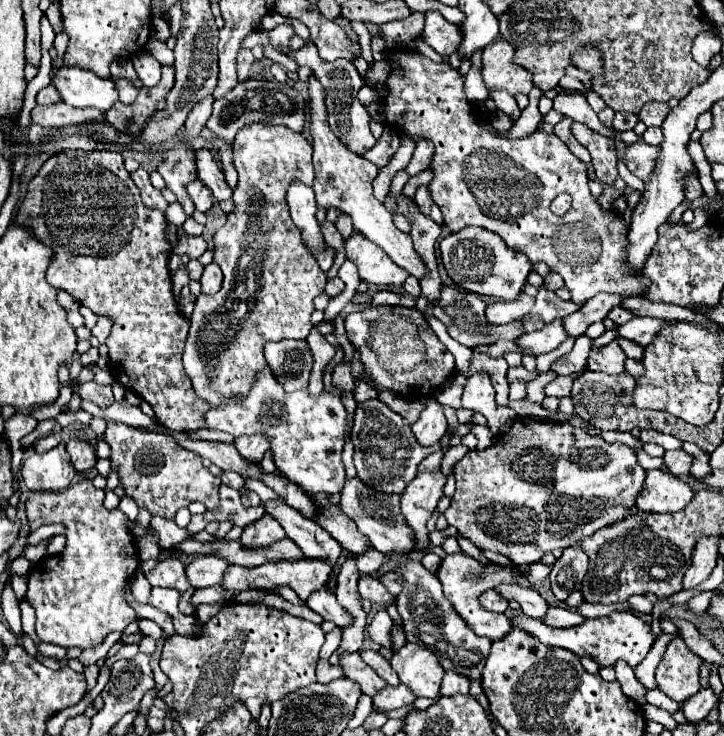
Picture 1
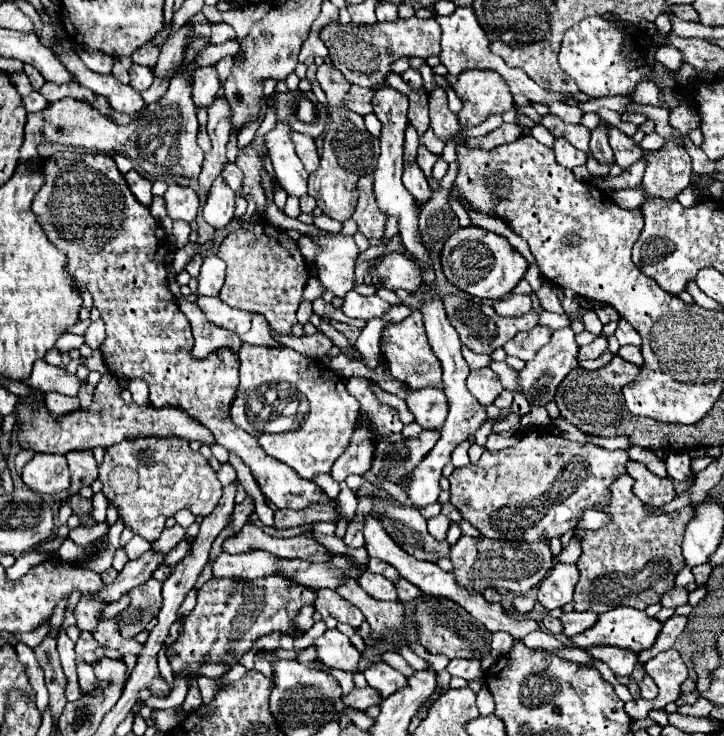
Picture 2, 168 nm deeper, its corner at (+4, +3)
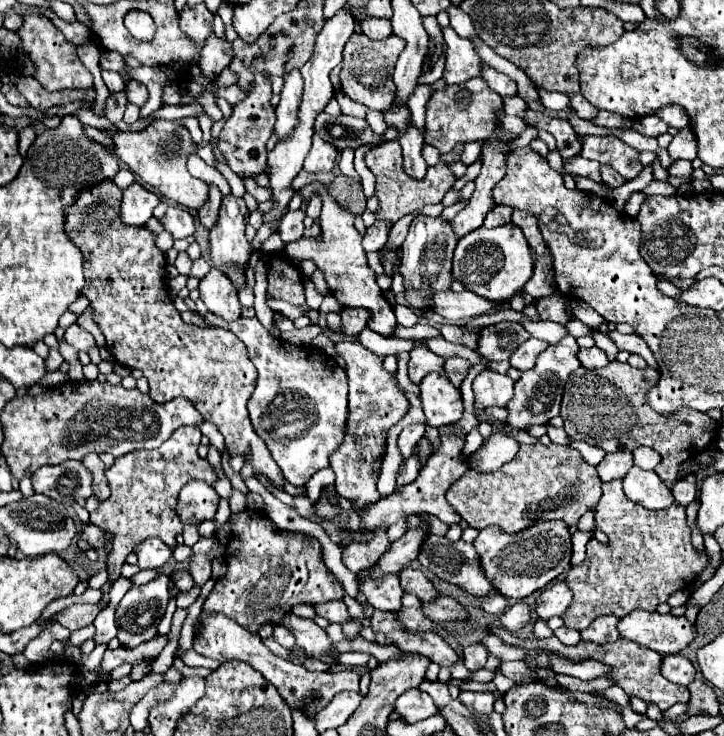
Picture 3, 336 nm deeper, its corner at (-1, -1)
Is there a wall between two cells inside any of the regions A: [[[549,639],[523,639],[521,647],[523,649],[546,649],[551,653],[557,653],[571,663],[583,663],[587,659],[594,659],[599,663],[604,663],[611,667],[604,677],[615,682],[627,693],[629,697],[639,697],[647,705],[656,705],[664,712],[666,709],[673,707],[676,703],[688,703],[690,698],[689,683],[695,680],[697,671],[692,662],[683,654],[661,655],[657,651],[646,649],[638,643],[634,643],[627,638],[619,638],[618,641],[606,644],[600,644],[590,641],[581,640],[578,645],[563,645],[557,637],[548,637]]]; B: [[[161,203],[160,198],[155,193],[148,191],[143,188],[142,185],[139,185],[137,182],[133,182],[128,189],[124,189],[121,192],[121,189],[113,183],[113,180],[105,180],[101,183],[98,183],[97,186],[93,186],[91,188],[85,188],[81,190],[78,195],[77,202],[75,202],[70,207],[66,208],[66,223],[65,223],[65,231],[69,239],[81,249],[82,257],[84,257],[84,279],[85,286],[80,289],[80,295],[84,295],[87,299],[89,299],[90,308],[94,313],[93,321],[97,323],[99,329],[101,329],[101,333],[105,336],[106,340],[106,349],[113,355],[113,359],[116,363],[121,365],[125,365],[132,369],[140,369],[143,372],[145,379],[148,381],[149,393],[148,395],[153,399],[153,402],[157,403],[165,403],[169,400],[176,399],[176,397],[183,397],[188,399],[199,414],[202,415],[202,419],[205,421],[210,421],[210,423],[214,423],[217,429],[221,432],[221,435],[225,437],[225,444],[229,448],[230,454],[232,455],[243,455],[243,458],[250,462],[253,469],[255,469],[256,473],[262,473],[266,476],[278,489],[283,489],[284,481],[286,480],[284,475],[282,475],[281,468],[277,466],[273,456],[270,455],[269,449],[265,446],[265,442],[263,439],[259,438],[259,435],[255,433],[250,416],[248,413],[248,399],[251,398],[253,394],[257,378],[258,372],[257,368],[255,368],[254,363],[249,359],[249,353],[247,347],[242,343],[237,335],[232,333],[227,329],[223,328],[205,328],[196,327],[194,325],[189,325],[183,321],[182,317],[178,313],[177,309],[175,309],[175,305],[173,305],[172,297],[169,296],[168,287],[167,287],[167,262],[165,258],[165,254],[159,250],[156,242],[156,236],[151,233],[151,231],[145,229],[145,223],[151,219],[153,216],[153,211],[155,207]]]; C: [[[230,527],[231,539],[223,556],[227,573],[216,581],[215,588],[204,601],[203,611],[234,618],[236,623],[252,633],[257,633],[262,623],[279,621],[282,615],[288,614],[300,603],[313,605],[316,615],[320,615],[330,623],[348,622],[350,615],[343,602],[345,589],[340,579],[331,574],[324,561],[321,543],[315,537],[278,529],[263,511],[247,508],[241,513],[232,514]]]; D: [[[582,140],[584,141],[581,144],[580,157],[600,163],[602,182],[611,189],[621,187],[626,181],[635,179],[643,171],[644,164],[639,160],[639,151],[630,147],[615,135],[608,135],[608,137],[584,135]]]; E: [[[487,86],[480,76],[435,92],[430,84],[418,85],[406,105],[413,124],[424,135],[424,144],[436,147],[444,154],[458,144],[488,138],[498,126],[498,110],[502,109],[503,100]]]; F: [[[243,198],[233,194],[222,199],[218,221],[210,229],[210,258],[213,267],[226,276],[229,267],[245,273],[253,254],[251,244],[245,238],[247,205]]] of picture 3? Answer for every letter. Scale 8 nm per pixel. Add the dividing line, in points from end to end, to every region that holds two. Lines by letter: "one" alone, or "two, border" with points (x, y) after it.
A: two, border (664, 655), (661, 659), (660, 672), (668, 680), (687, 686)
B: two, border (122, 192), (119, 211), (120, 220), (124, 224), (143, 226)
C: two, border (342, 600), (332, 599), (317, 602), (313, 605)
D: two, border (600, 166), (610, 166), (626, 180)
E: two, border (433, 92), (426, 101), (424, 134)
F: one

